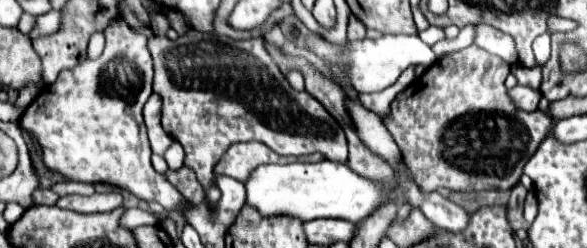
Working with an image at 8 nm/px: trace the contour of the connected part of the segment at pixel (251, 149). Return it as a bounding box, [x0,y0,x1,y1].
[213,142,323,186]

